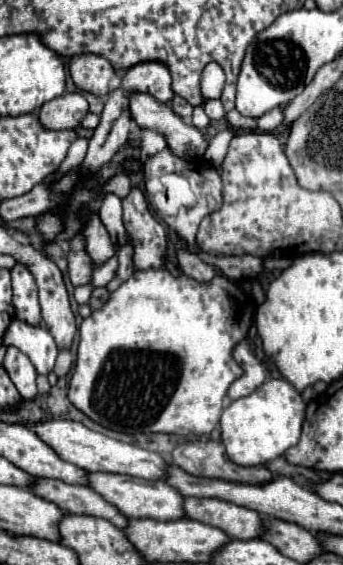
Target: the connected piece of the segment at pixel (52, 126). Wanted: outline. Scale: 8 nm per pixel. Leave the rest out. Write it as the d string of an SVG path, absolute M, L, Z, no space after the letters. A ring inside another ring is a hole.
M65 92L39 110L39 122L45 130L73 130L87 114L87 100L79 92Z

